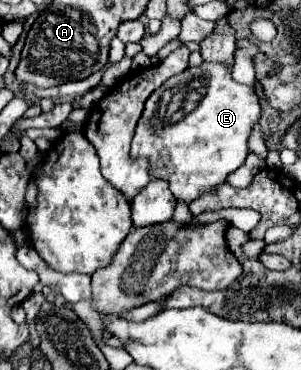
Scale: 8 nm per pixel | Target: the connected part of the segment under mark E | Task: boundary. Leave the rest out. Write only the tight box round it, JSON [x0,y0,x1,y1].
[130,63,260,203]

